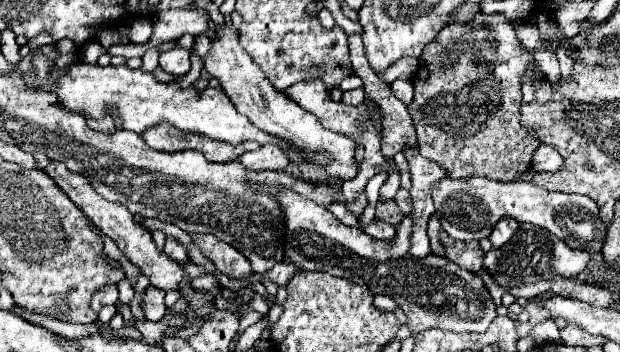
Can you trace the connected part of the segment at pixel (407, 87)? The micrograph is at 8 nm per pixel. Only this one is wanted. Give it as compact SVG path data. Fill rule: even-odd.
M405 78L405 80L395 80L395 82L391 82L391 92L397 96L397 98L401 98L401 102L405 104L405 106L409 106L411 102L413 102L413 84Z

